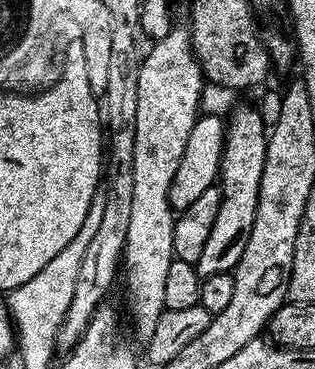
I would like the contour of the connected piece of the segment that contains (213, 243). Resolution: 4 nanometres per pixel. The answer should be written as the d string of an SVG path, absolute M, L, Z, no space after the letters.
M241 103L230 115L227 115L225 129L225 148L221 154L221 205L215 215L215 225L211 225L211 234L203 244L203 253L195 264L198 275L204 277L215 273L233 271L247 249L251 237L251 225L255 225L255 213L259 205L259 185L263 177L263 161L267 161L269 136L260 110L256 106L248 107Z

